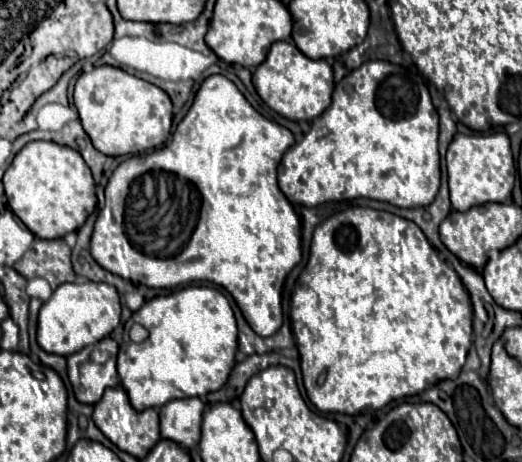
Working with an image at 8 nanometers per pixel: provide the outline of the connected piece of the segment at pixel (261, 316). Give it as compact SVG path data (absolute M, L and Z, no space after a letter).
M211 75L207 77L183 117L183 121L177 125L175 133L171 140L163 146L163 149L157 149L153 153L143 153L143 155L133 155L127 161L123 161L111 175L107 187L105 187L105 205L99 210L93 237L91 237L91 253L93 259L107 271L121 275L123 279L129 279L131 283L139 283L145 287L153 289L173 289L177 285L193 283L193 281L211 281L223 289L227 289L233 299L237 301L239 309L243 311L243 317L251 325L251 329L261 335L269 337L281 327L281 289L287 273L301 261L301 221L295 213L294 206L287 201L287 197L281 193L277 187L277 165L283 157L283 153L295 143L293 133L263 115L259 115L243 97L243 93L235 87L233 81L229 81L223 75Z

